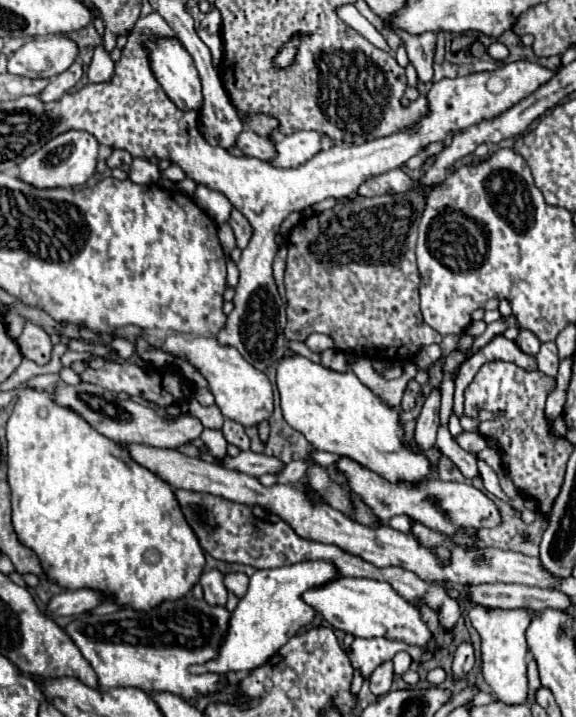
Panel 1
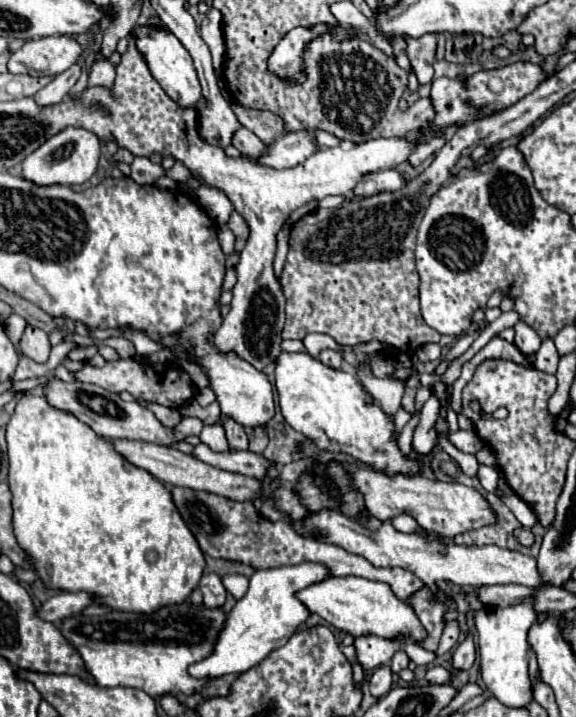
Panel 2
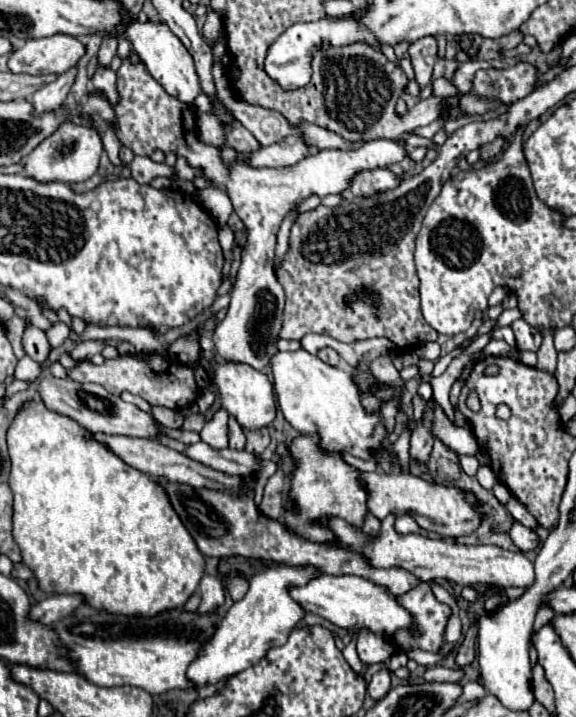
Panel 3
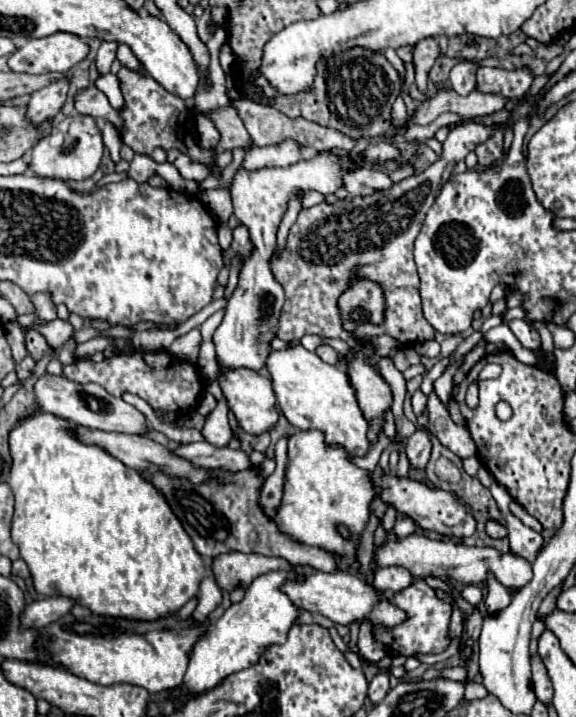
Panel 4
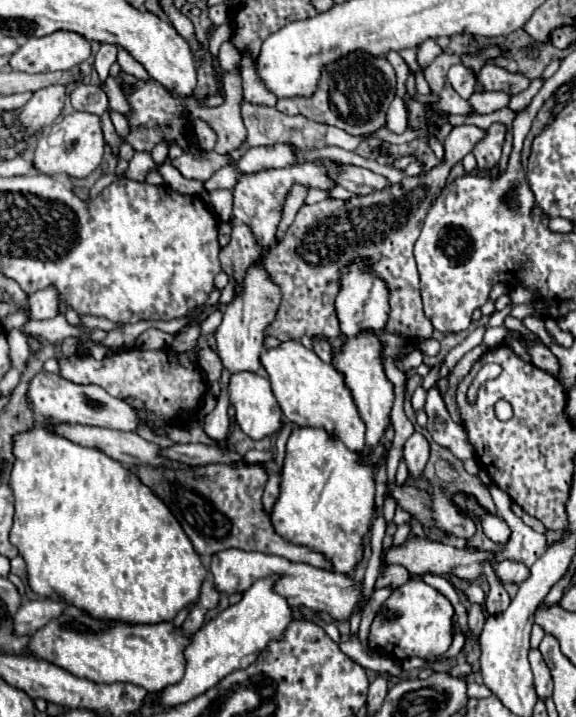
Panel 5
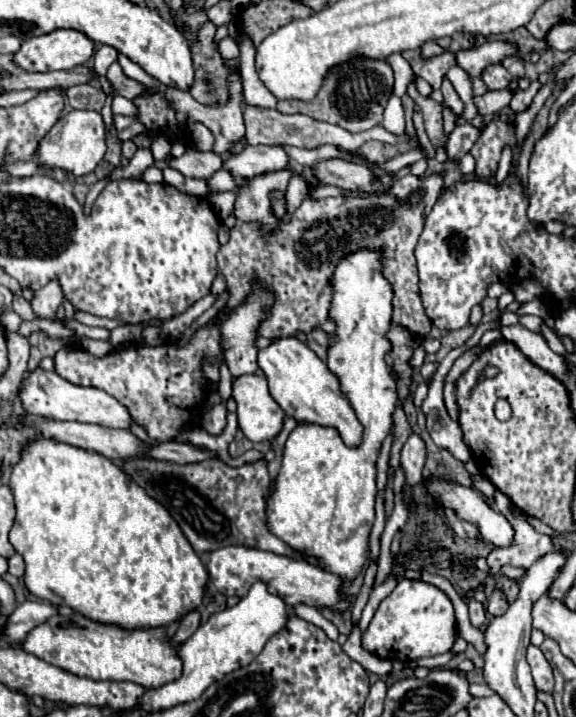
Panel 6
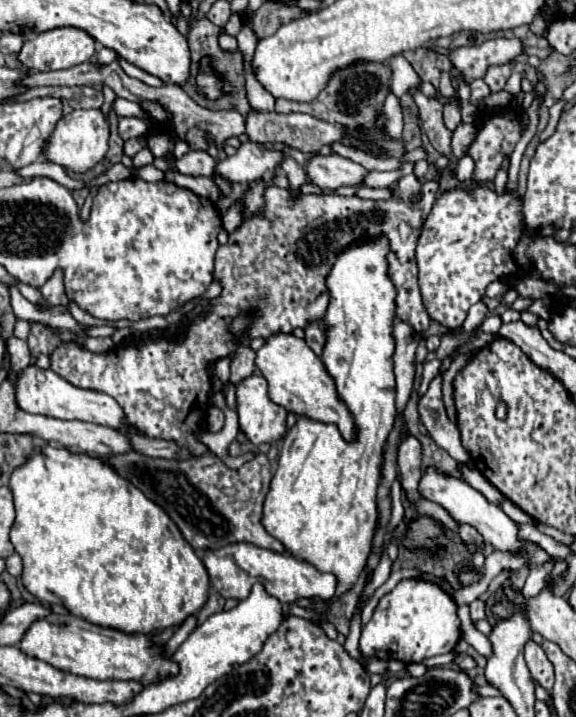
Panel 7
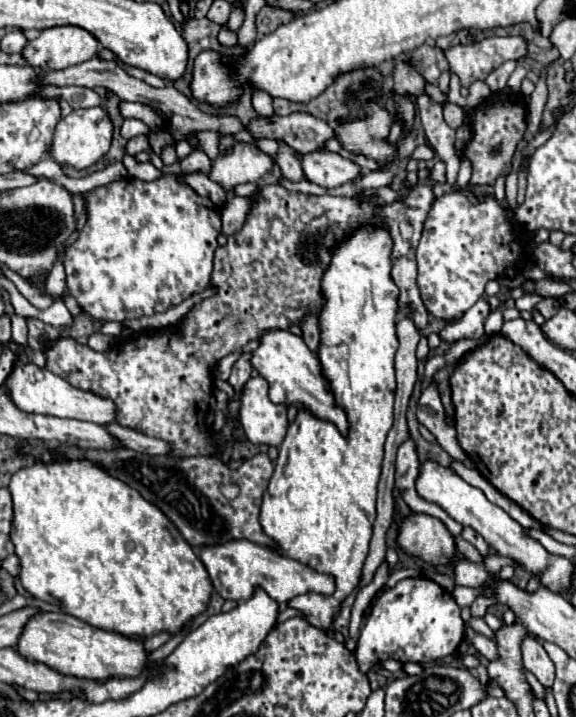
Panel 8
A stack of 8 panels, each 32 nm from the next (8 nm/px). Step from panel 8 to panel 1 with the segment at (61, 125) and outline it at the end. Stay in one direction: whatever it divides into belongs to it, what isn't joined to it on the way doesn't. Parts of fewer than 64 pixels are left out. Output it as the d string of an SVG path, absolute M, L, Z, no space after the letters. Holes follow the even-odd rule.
M68 130L66 134L58 134L48 140L40 150L30 154L20 164L18 178L36 186L36 188L74 188L86 184L86 180L94 174L98 162L98 140L84 130Z

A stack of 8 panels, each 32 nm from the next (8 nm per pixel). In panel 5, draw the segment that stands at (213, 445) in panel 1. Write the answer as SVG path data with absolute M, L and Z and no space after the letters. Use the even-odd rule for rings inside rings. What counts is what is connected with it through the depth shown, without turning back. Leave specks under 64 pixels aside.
M224 368L222 370L222 378L220 378L218 404L210 414L204 416L204 426L202 428L214 440L226 440L226 436L228 436L228 404L230 404L228 382L230 382L230 372Z

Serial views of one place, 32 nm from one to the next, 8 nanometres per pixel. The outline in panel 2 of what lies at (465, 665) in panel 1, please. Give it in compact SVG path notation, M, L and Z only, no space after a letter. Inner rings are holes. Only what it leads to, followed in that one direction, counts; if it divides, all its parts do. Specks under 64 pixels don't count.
M468 634L466 640L460 642L454 652L454 670L456 672L468 670L472 664L474 664L474 640L472 634Z

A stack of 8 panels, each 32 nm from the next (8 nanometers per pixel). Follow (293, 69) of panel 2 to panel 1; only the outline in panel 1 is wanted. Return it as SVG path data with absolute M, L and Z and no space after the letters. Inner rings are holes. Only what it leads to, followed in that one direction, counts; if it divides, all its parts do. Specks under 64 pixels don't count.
M294 34L290 38L290 42L282 44L278 54L274 56L274 66L278 68L286 68L286 66L292 66L294 64L294 58L298 54L298 46L300 46L300 34Z

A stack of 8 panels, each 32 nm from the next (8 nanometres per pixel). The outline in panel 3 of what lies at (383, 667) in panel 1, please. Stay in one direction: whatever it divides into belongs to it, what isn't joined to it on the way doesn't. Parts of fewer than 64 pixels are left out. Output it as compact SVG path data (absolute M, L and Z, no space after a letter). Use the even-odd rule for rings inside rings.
M382 668L380 672L376 672L368 684L368 694L372 700L382 700L390 690L390 670Z

